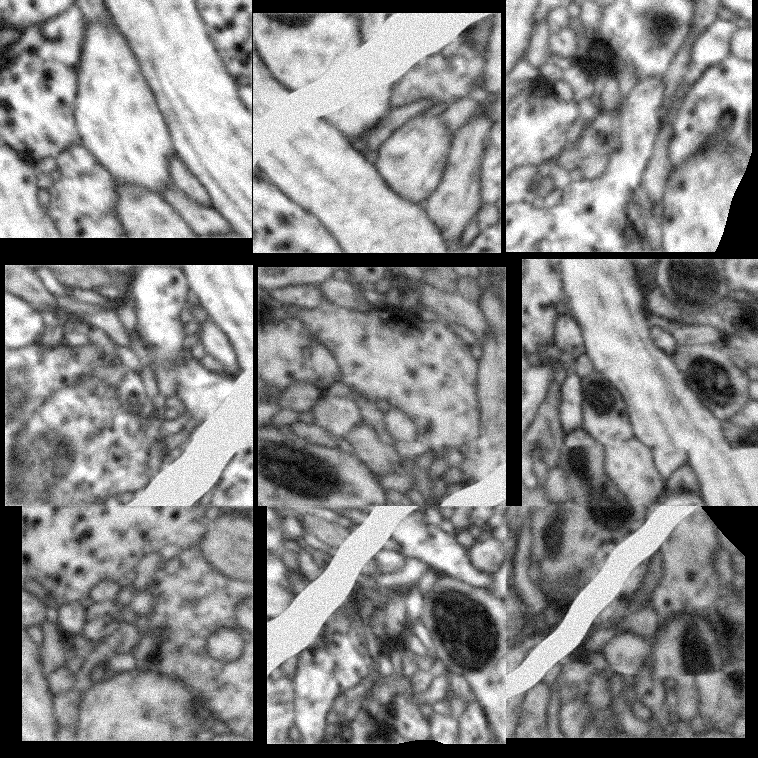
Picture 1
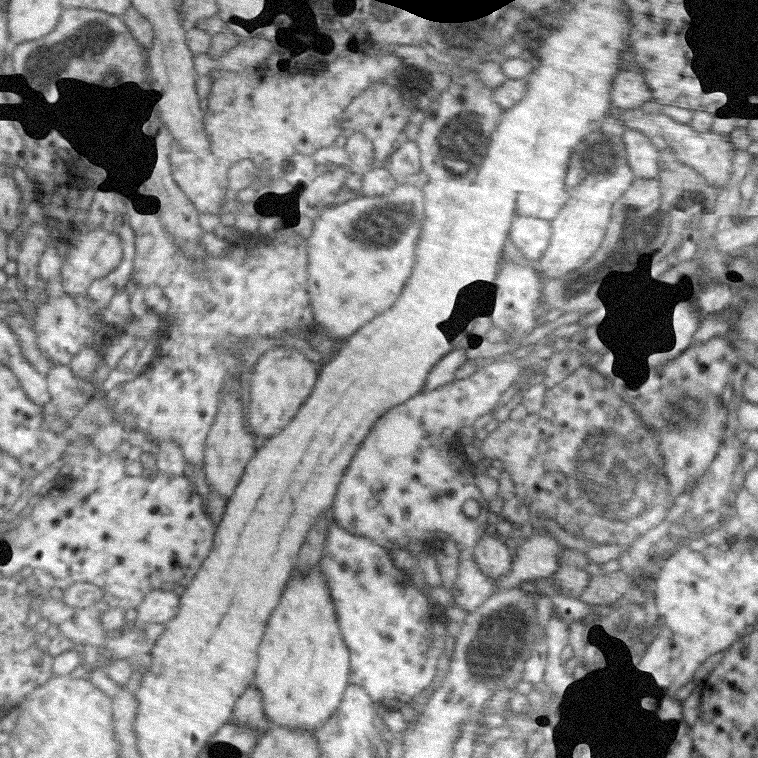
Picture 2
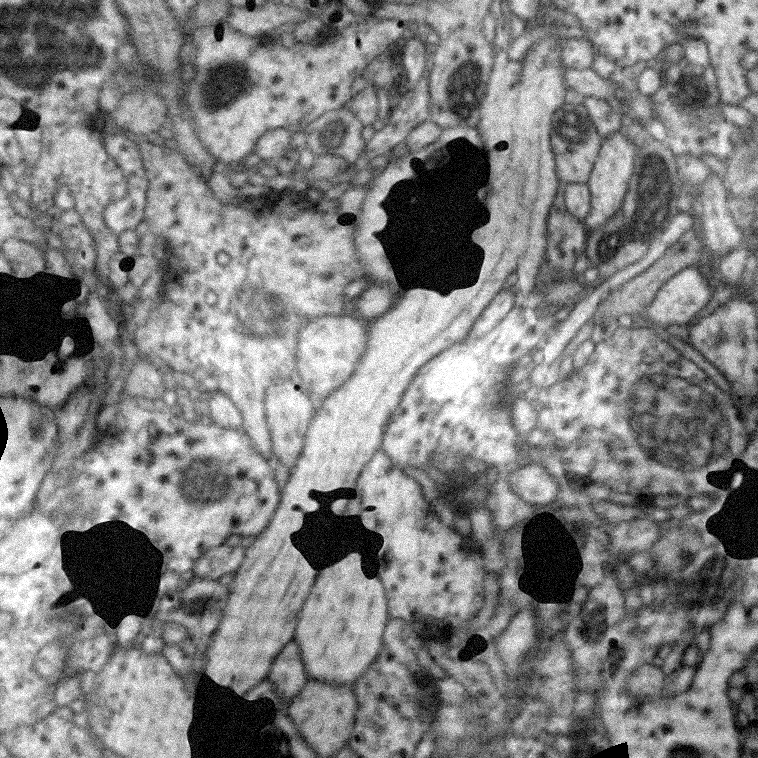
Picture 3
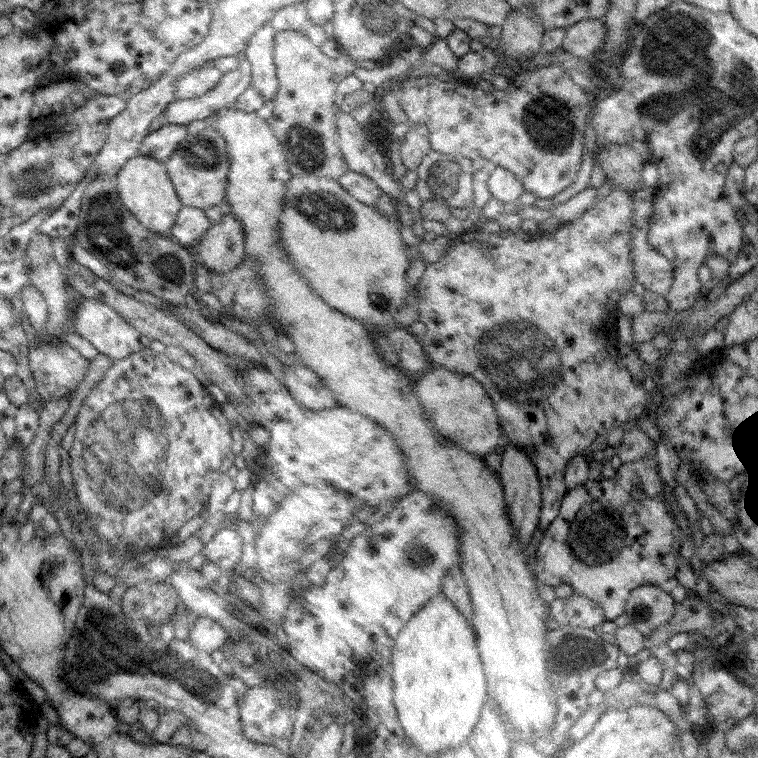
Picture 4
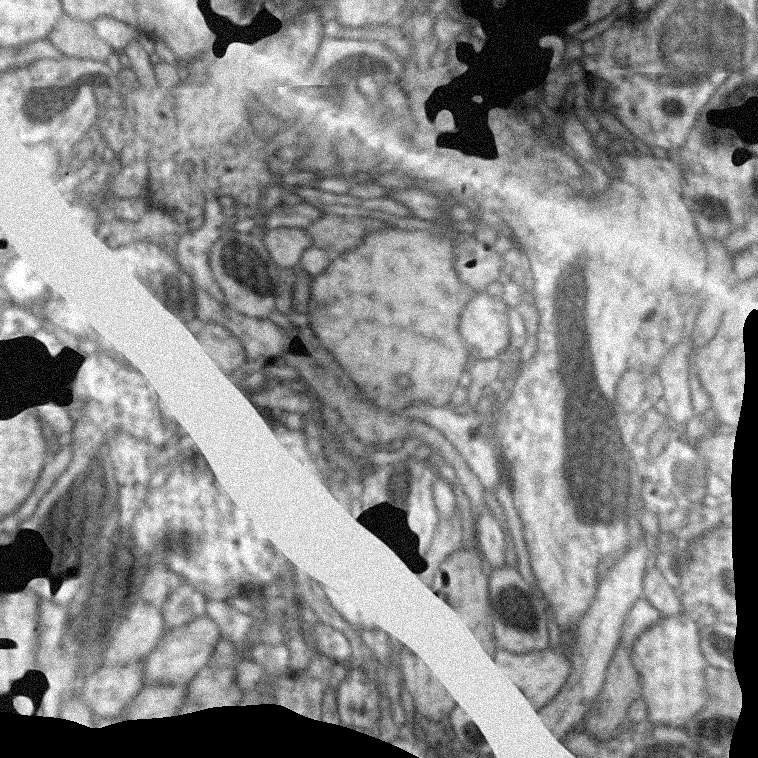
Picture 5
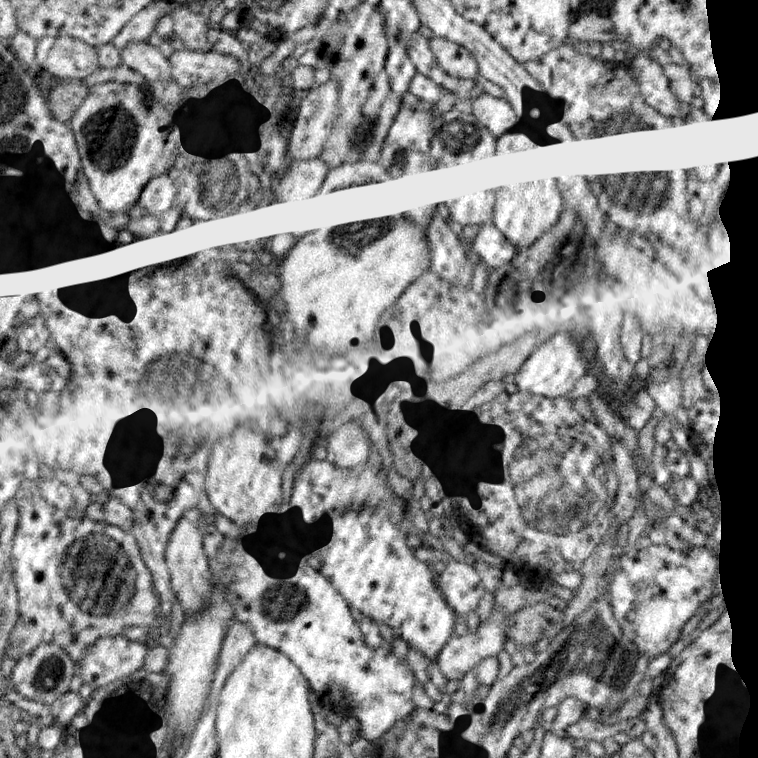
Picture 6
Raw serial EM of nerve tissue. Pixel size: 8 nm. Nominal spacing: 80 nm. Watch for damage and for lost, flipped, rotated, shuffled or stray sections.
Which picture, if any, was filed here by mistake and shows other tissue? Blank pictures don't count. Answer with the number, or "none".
5

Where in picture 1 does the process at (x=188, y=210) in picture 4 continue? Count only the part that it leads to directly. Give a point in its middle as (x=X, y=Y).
(x=669, y=454)

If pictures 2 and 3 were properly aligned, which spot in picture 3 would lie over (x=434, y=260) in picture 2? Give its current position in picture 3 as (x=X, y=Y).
(x=489, y=193)

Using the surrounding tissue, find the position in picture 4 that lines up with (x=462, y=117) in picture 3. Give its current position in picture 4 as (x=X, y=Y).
(x=314, y=172)

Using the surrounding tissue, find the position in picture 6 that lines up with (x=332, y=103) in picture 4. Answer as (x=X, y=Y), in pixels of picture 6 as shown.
(x=329, y=83)

